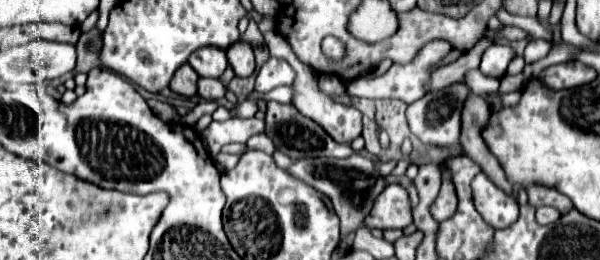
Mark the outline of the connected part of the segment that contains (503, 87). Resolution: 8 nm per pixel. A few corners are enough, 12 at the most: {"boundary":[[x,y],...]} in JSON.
{"boundary":[[524,74],[500,80],[498,92],[512,92],[522,88],[526,82]]}

